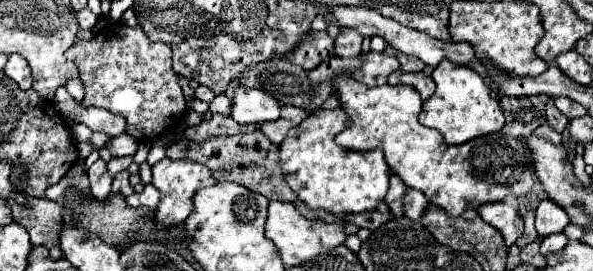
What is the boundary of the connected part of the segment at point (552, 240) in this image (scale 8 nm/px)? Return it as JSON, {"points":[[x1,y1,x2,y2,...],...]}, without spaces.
{"points":[[559,233,559,235,551,235,551,237,545,237,545,239,541,241,541,255,557,253,557,251,561,251,565,245,567,245,567,237,565,237,563,233]]}

